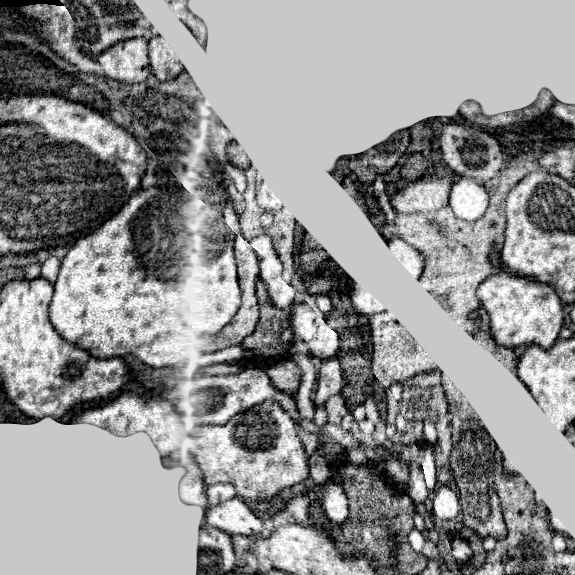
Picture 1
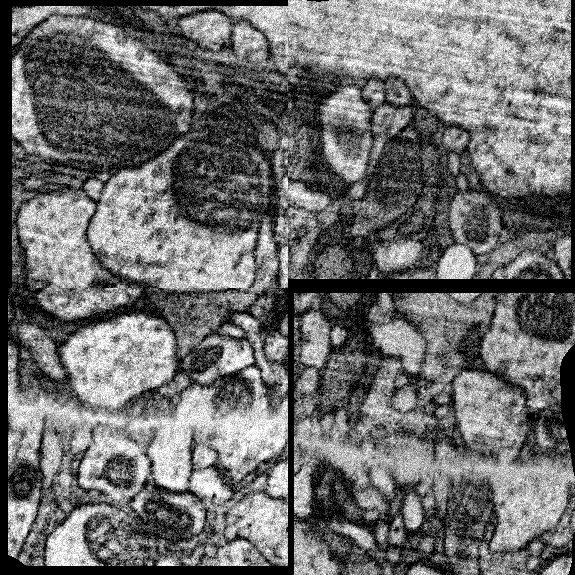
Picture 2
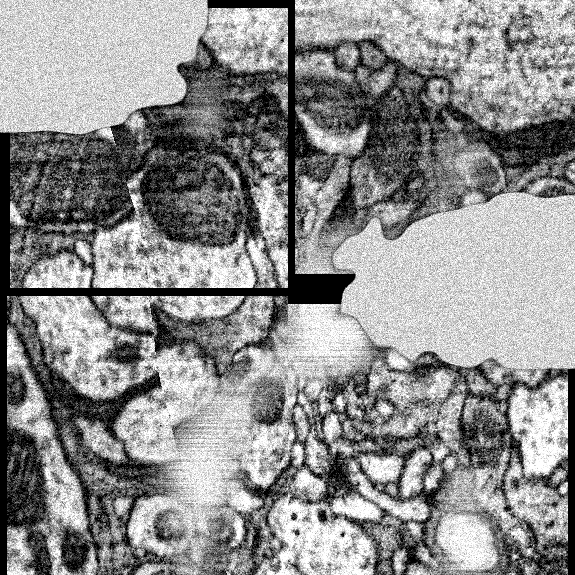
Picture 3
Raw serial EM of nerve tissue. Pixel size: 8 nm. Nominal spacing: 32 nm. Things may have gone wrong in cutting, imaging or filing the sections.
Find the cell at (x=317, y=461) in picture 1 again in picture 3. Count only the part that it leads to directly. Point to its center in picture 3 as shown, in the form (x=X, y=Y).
(x=298, y=454)

